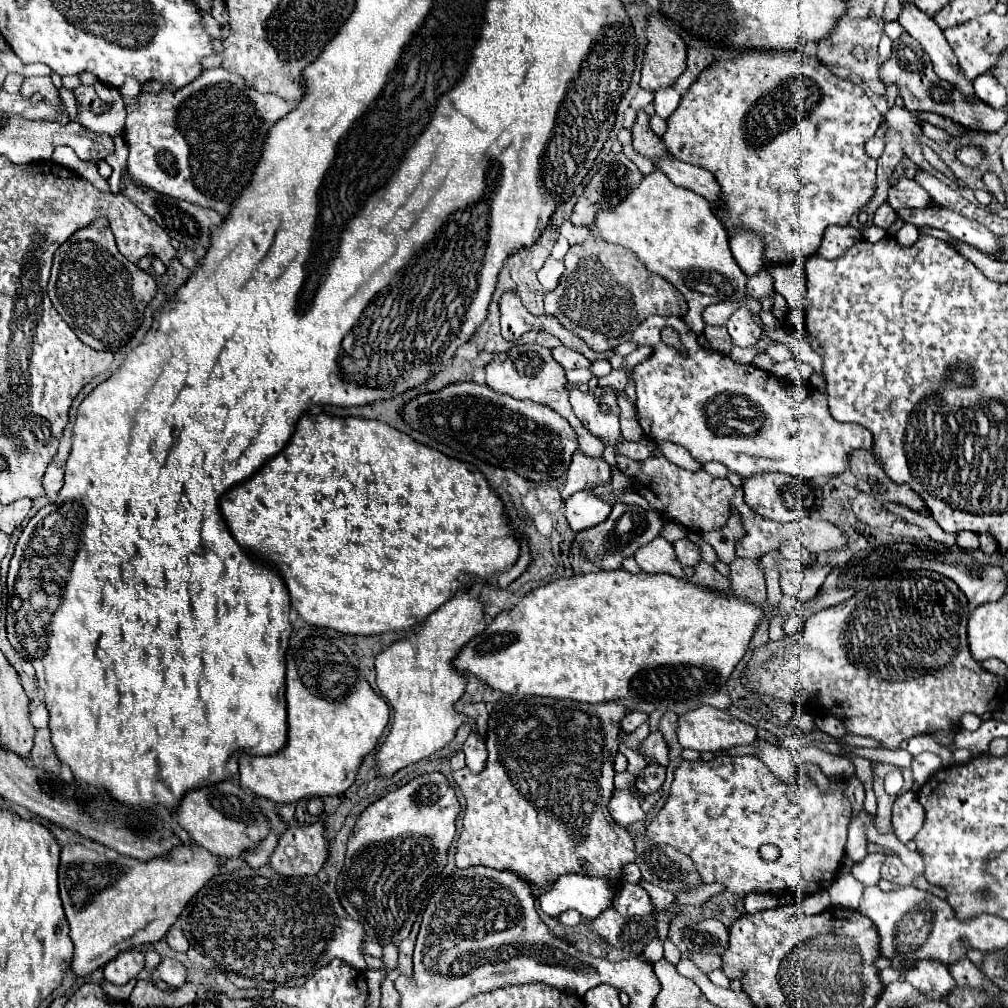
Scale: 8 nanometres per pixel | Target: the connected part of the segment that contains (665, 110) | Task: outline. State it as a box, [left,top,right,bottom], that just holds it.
[655,87,679,119]

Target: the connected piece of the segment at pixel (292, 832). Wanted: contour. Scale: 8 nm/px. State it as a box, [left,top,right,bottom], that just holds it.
[271,821,329,876]

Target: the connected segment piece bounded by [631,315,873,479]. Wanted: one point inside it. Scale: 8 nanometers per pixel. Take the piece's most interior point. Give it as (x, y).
(739, 415)

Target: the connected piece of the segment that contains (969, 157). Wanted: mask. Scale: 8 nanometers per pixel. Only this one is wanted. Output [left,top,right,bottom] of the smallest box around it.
[957,145,985,167]

